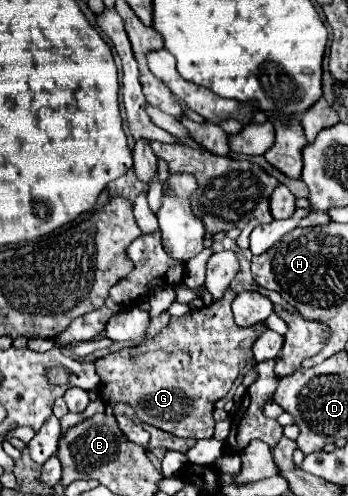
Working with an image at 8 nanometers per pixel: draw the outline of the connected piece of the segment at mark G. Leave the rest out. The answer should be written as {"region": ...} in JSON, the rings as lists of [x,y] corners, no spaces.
{"region":[[[227,289],[221,301],[189,311],[183,317],[173,317],[157,337],[139,347],[129,347],[99,359],[101,401],[107,405],[115,401],[131,403],[139,421],[173,433],[175,437],[211,439],[215,431],[215,403],[229,393],[241,369],[253,361],[251,347],[265,331],[263,325],[243,329],[233,321],[233,297],[235,293]]]}

